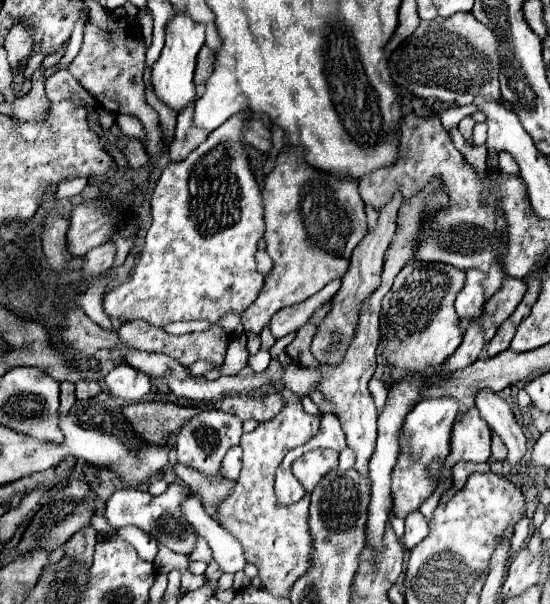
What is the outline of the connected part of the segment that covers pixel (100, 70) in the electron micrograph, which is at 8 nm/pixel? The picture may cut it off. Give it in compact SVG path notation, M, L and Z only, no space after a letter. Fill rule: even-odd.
M89 22L85 28L85 40L77 58L69 64L69 72L81 82L81 86L107 110L113 114L131 114L137 116L151 140L147 152L151 158L161 156L163 148L163 134L159 130L157 112L145 102L145 84L143 84L143 70L145 70L145 44L135 40L127 30L111 30L109 40L105 40L103 30Z

